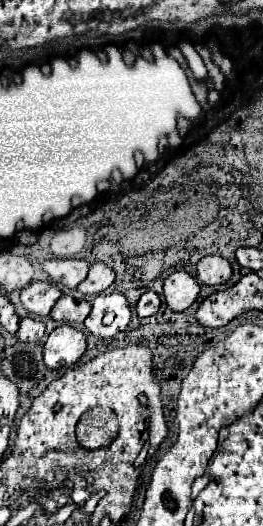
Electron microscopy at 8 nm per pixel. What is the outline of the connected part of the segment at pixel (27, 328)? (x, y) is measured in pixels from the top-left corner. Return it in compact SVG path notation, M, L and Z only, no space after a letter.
M21 318L17 336L19 336L19 340L23 340L23 342L41 340L41 336L43 336L43 332L45 332L43 328L45 328L43 322L37 322L37 320L33 320L33 318Z

